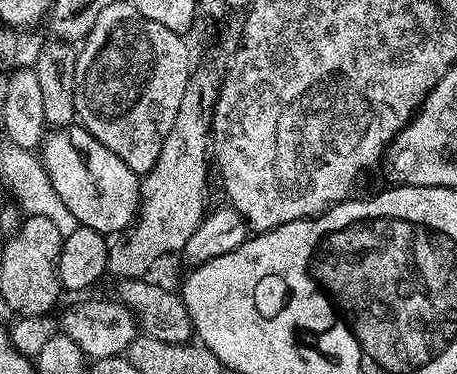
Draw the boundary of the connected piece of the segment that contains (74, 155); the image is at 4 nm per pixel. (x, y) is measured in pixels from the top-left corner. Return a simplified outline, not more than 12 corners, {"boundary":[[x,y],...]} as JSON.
{"boundary":[[82,125],[38,154],[79,226],[115,237],[140,210],[141,176]]}

